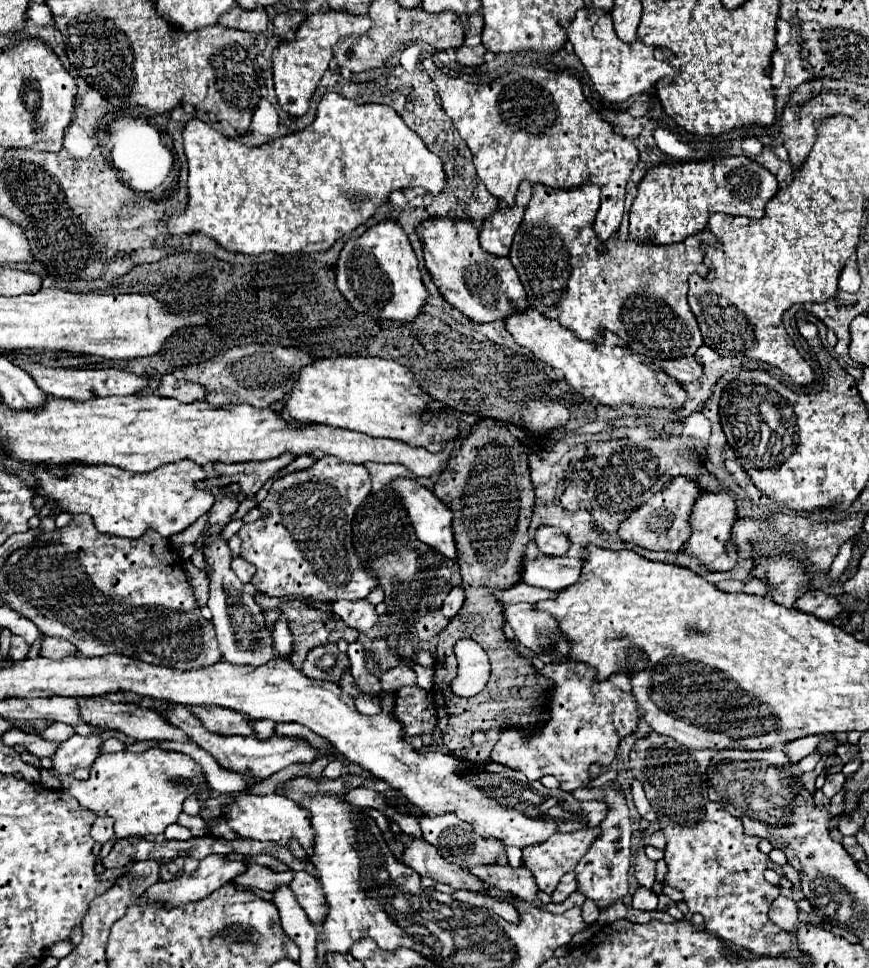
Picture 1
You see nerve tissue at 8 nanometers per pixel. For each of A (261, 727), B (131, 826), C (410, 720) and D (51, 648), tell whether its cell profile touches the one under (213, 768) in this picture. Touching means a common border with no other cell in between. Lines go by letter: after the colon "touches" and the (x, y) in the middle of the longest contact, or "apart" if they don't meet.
A: apart
B: touches (190, 758)
C: apart
D: apart

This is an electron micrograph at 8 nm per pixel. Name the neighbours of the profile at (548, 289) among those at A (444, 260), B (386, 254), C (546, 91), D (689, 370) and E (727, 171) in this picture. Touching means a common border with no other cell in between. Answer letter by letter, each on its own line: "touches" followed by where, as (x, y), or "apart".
A: touches (519, 278)
B: apart
C: touches (572, 187)
D: touches (673, 358)
E: touches (666, 244)

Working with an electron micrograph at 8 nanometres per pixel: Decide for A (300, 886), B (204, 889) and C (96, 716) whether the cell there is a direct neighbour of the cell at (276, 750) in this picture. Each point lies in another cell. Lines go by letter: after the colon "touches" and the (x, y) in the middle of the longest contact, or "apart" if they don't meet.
A: apart
B: apart
C: touches (173, 724)

